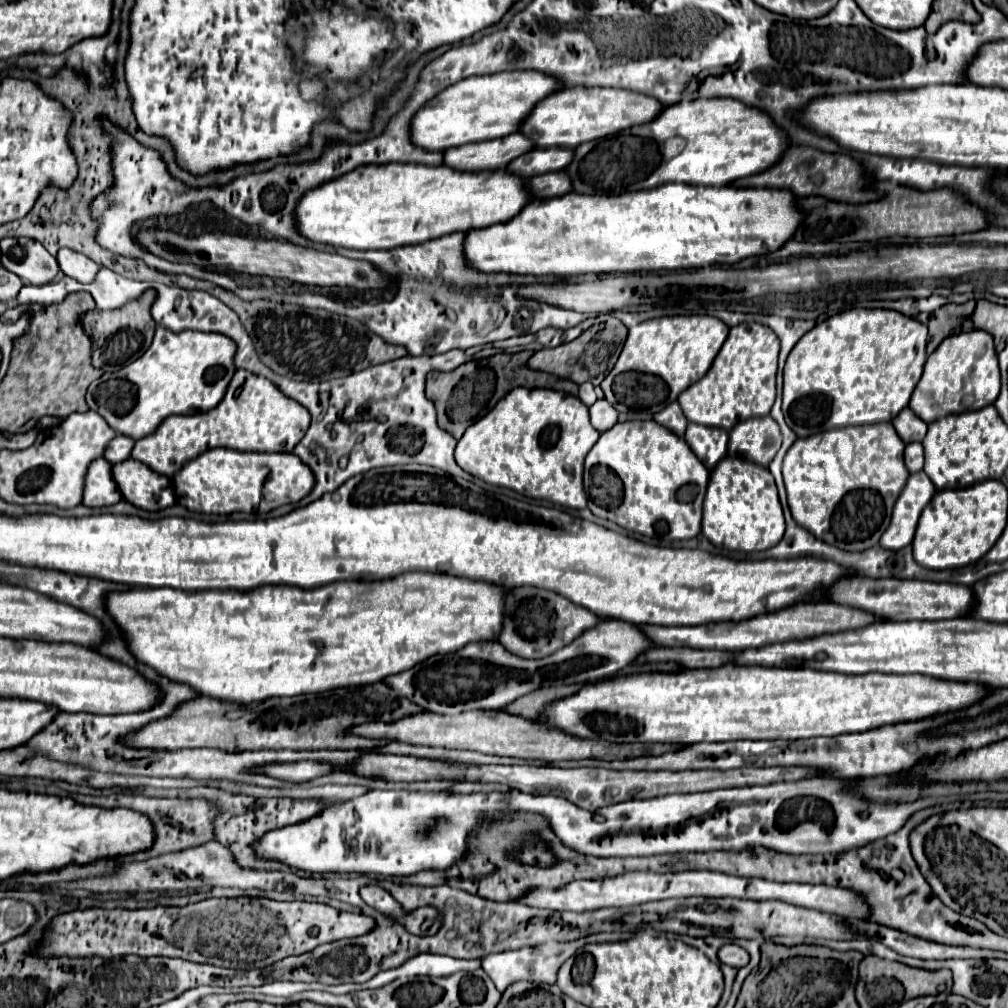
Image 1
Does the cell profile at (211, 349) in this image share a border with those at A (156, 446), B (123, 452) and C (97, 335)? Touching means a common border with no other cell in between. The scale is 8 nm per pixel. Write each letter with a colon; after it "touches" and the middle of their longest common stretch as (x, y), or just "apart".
A: touches (191, 413)
B: touches (126, 435)
C: touches (137, 358)

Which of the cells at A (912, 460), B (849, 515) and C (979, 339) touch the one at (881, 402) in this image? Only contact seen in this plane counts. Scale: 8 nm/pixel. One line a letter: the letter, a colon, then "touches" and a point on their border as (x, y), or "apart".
A: apart
B: touches (842, 427)
C: touches (918, 381)

